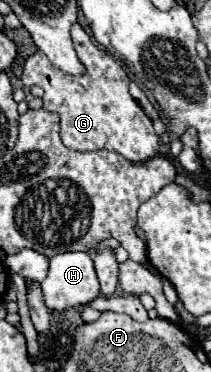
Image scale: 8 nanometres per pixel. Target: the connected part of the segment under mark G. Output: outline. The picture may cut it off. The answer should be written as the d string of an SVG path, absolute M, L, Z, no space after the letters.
M72 24L74 50L84 64L82 76L72 76L48 62L42 52L26 58L22 82L24 86L38 84L44 90L44 108L60 116L62 142L78 152L86 150L114 150L130 162L144 162L158 154L160 138L152 128L152 120L144 114L140 104L128 92L128 74L120 60L112 58L92 44L90 36L80 24Z

